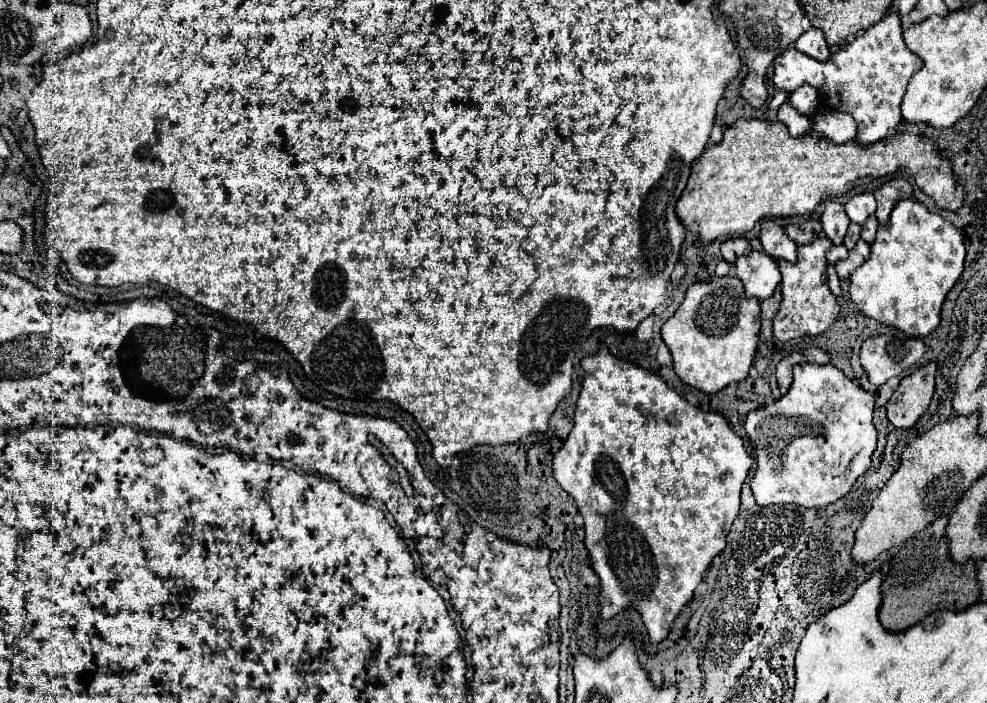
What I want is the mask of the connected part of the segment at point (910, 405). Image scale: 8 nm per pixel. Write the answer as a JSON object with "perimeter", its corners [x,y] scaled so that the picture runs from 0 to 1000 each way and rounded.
{"perimeter":[[[940,516],[918,533],[900,570],[900,599],[910,610],[926,610],[930,596],[940,585],[946,559],[948,516]]]}

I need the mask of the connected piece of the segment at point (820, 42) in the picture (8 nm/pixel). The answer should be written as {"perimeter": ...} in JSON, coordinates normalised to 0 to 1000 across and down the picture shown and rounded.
{"perimeter":[[[821,38],[806,61],[804,67],[823,81],[823,84],[829,84],[829,87],[837,87],[841,81],[841,73],[839,73],[839,64],[837,64],[837,55],[835,55],[835,47],[829,44],[827,38]]]}

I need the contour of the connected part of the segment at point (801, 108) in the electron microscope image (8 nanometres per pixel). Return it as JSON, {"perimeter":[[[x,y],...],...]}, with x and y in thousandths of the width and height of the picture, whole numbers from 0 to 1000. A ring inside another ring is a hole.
{"perimeter":[[[815,121],[815,124],[806,127],[804,132],[800,132],[798,147],[800,147],[809,161],[813,161],[813,164],[823,164],[823,161],[829,155],[829,147],[831,147],[829,141],[831,141],[829,129],[827,129],[825,124],[821,124],[821,121]]]}

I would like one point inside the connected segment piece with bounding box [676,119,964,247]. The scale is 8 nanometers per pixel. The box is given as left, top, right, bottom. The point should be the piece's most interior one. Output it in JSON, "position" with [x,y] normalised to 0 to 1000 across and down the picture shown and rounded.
{"position":[767,242]}

